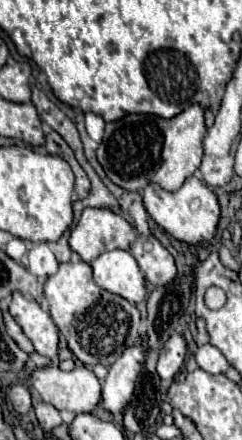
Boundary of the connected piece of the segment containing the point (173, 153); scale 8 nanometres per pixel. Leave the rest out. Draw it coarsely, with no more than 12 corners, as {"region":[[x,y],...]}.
{"region":[[204,109],[106,123],[96,155],[126,191],[200,167]]}

